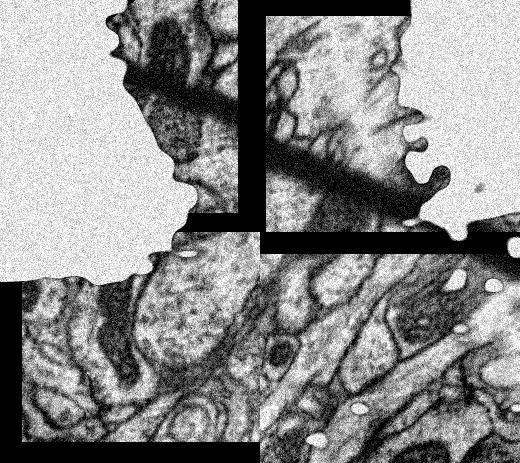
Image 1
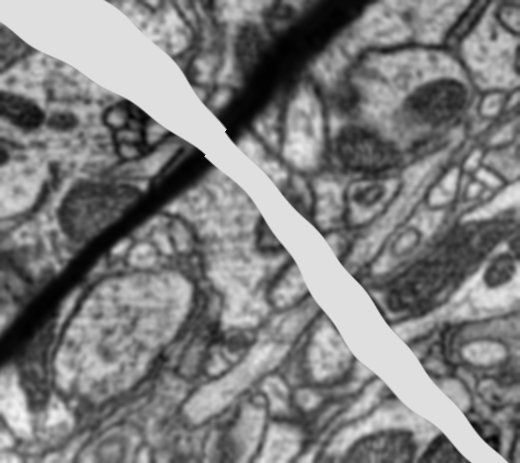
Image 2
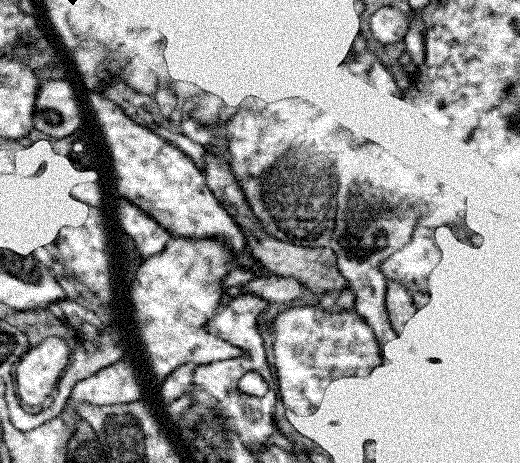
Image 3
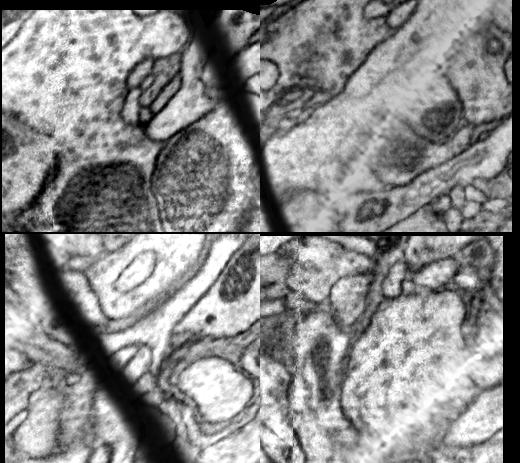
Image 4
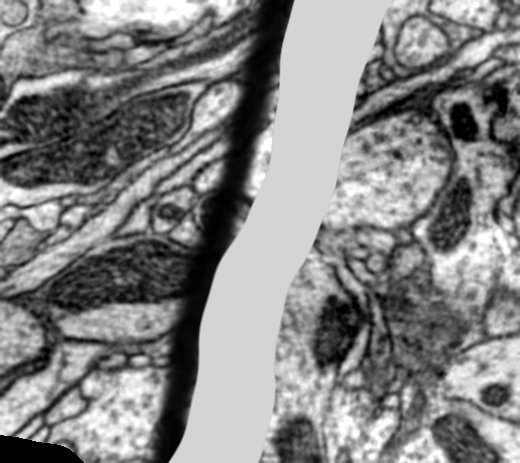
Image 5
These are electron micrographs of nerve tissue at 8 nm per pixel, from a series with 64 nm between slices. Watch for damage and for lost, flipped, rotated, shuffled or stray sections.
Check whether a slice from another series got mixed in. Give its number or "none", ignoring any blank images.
none

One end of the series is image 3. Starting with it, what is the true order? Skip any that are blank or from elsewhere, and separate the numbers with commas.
3, 4, 2, 1, 5

